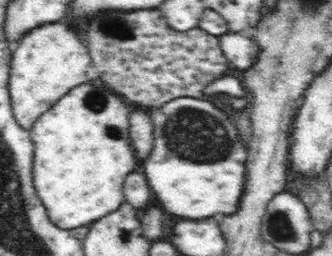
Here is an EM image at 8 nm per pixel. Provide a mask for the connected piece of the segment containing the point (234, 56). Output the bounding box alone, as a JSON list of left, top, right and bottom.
[218,32,260,71]

